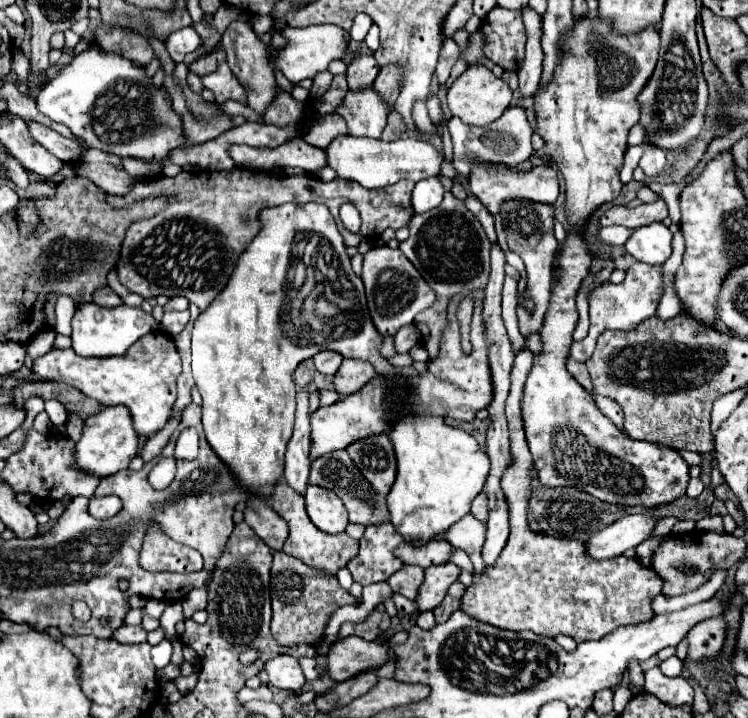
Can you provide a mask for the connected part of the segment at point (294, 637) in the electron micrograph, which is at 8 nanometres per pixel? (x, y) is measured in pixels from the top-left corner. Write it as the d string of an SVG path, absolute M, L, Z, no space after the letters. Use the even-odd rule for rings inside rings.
M274 552L272 562L272 578L270 578L270 590L272 590L272 636L280 646L296 646L296 644L308 644L318 646L324 636L324 628L330 620L330 616L346 604L356 604L354 598L344 590L336 576L326 576L326 572L318 572L316 568L310 568L302 564L302 560L288 556L284 552Z

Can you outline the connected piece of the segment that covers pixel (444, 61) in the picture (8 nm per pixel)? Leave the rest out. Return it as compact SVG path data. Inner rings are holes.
M448 38L448 40L444 42L444 46L442 46L440 60L438 60L438 68L436 68L436 76L438 76L438 84L440 84L440 86L448 80L450 70L452 70L452 66L456 64L458 56L460 56L458 44L456 44L452 38Z

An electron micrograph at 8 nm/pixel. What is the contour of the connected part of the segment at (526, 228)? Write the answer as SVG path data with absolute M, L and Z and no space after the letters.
M506 200L500 206L500 216L502 216L508 248L524 260L524 266L528 272L526 288L530 292L530 298L536 304L534 312L528 312L526 308L518 306L520 332L524 336L528 336L542 328L542 320L544 320L548 300L550 300L550 290L552 290L552 264L554 264L556 252L558 252L558 242L554 238L554 206L530 202L530 200Z

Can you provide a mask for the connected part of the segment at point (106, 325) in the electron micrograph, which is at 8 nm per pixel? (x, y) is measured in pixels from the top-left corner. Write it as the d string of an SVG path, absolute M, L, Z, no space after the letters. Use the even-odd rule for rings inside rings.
M84 304L76 310L72 318L72 348L78 356L92 358L92 356L120 356L124 354L136 340L154 332L158 322L146 314L142 308L132 306L118 306L118 308L102 308L98 304Z

